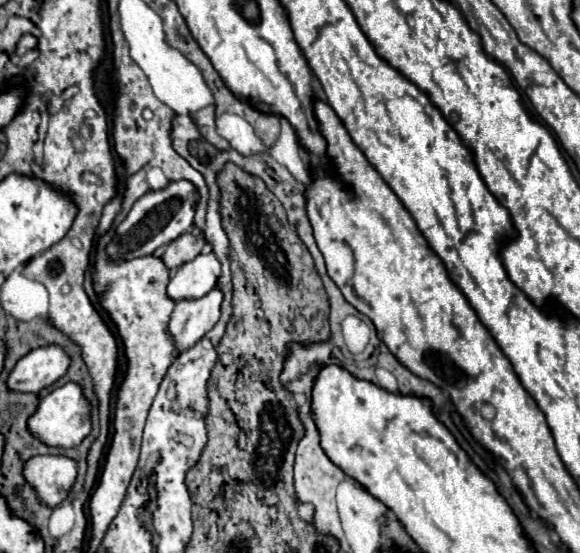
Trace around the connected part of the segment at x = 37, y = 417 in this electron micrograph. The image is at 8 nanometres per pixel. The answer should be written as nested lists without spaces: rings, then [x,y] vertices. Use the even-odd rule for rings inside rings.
[[[66,383],[64,387],[48,393],[44,399],[40,399],[38,409],[28,417],[28,431],[48,447],[76,447],[90,433],[90,429],[90,405],[82,395],[80,385],[76,383]]]

